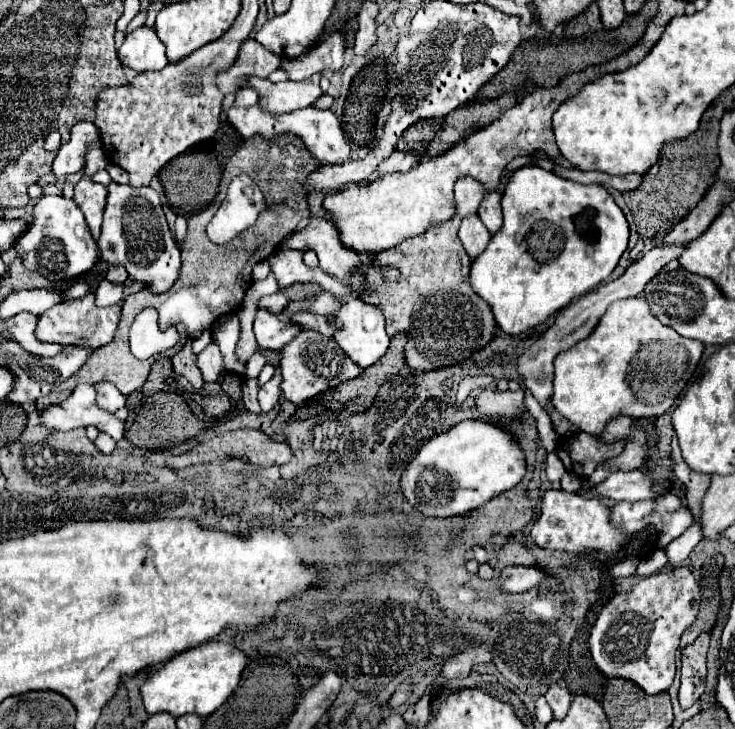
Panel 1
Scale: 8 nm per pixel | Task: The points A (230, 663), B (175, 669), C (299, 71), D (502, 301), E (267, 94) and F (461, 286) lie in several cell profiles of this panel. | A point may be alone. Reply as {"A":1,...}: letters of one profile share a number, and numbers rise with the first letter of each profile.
{"A":1,"B":1,"C":2,"D":3,"E":4,"F":5}

